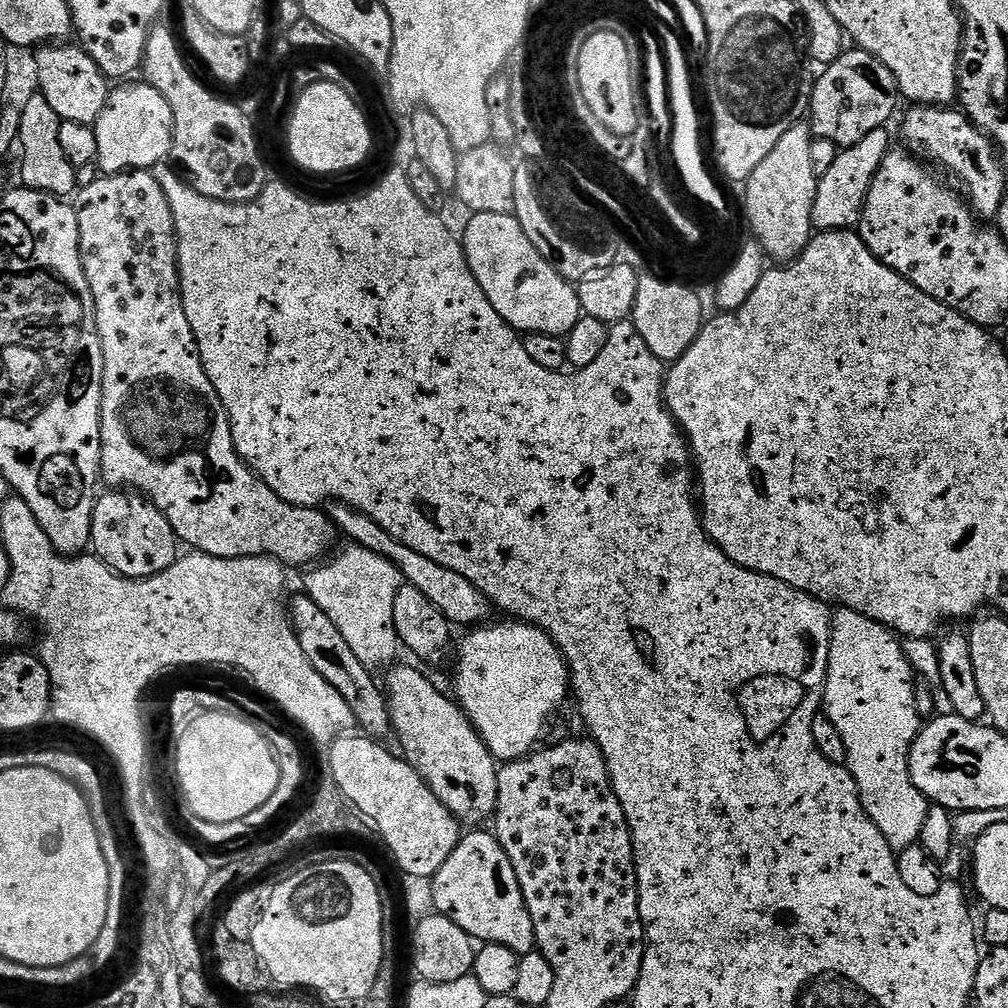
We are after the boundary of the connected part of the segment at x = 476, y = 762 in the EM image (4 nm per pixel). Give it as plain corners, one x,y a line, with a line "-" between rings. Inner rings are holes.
396,668
388,676
386,683
386,699
388,701
388,713
392,719
391,731
396,732
400,744
404,747
403,759
408,765
430,786
430,790
456,815
456,819
468,826
480,826
484,819
491,817
496,810
496,798
498,796
498,761
492,752
484,744
483,738
476,732
468,720
468,715
459,703
451,695
443,696
422,673
416,668

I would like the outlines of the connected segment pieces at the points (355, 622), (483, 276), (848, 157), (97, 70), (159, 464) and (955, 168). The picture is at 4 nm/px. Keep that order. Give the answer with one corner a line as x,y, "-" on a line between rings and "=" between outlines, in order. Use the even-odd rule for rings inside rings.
351,542
322,565
307,571
305,595
338,627
342,638
364,666
370,670
389,667
400,648
394,626
395,599
404,585
399,568
386,557
=
478,213
471,217
472,221
462,232
464,256
468,260
470,270
482,286
486,298
490,298
490,306
498,310
498,314
508,324
509,328
515,328
521,334
541,332
551,336
563,337
581,318
580,299
576,293
573,281
562,278
538,250
534,250
534,242
526,238
522,226
516,221
515,215
=
887,127
872,130
860,142
836,152
838,154
833,158
832,165
825,172
823,169
816,186
812,211
813,229
820,232
838,232
852,230
859,225
866,194
872,185
874,174
878,172
878,166
882,166
886,154
890,151
888,131
=
49,42
35,53
36,56
36,84
38,87
38,95
46,98
46,102
50,102
50,107
54,109
54,114
58,114
60,121
76,122
86,125
94,125
96,119
102,114
103,108
107,104
110,80
105,76
103,70
98,66
98,62
94,62
94,58
90,58
90,54
86,54
83,48
72,42
=
129,171
112,175
100,174
97,180
81,187
75,193
74,204
78,218
78,234
80,235
80,257
82,270
86,270
86,282
90,282
90,294
94,298
94,314
98,326
98,338
102,346
102,442
104,450
100,458
103,483
108,483
116,490
135,490
141,496
147,496
149,502
158,506
162,514
170,522
177,541
181,545
189,544
189,549
205,552
218,558
233,560
243,556
270,556
279,560
289,569
312,566
320,559
332,539
337,539
335,524
328,519
327,511
320,508
296,508
288,504
266,482
261,480
244,459
236,452
230,418
222,406
222,398
218,398
218,390
210,382
204,364
200,360
200,351
194,338
194,330
190,330
190,322
186,318
184,303
180,297
180,268
176,265
176,223
170,210
170,202
166,202
166,190
158,182
155,171
=
912,106
909,109
904,116
904,125
900,128
904,135
903,143
917,157
925,161
933,160
934,163
941,164
950,175
957,176
968,191
967,199
977,217
995,217
998,206
1006,195
1004,168
1000,165
1001,157
998,155
997,145
987,134
981,132
963,111
955,107

